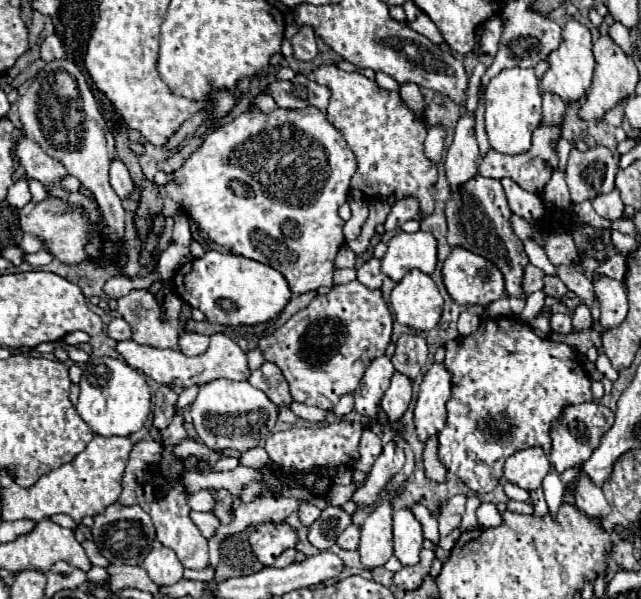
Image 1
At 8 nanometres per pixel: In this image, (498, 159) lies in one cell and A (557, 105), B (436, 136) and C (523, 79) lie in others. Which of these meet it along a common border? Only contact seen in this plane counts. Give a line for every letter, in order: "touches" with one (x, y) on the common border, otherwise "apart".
A: touches (550, 126)
B: apart
C: touches (522, 152)

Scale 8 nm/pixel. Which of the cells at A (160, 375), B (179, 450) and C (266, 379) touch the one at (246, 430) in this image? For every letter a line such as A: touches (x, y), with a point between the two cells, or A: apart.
A: touches (223, 378)
B: touches (208, 446)
C: touches (264, 393)

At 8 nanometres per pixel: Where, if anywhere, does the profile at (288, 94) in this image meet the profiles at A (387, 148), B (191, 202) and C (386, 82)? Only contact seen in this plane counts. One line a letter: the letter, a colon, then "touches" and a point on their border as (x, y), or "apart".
A: touches (321, 84)
B: touches (302, 108)
C: apart

